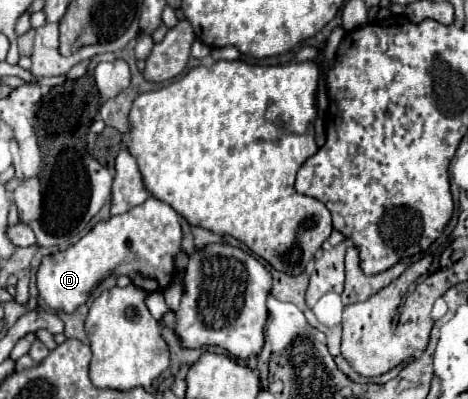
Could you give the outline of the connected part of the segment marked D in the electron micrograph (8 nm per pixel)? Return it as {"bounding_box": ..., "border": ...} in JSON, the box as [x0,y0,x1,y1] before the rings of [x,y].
{"bounding_box":[37,197,183,313],"border":[[[149,197],[145,203],[133,207],[131,211],[123,215],[111,217],[109,221],[99,221],[83,239],[79,239],[69,249],[43,257],[39,271],[37,271],[38,297],[43,304],[55,311],[73,313],[79,305],[83,305],[89,299],[93,287],[97,287],[109,275],[127,275],[135,287],[147,293],[151,291],[163,293],[173,283],[173,277],[177,271],[175,259],[181,253],[181,241],[183,241],[183,231],[181,231],[179,215],[167,203],[155,197]]]}

